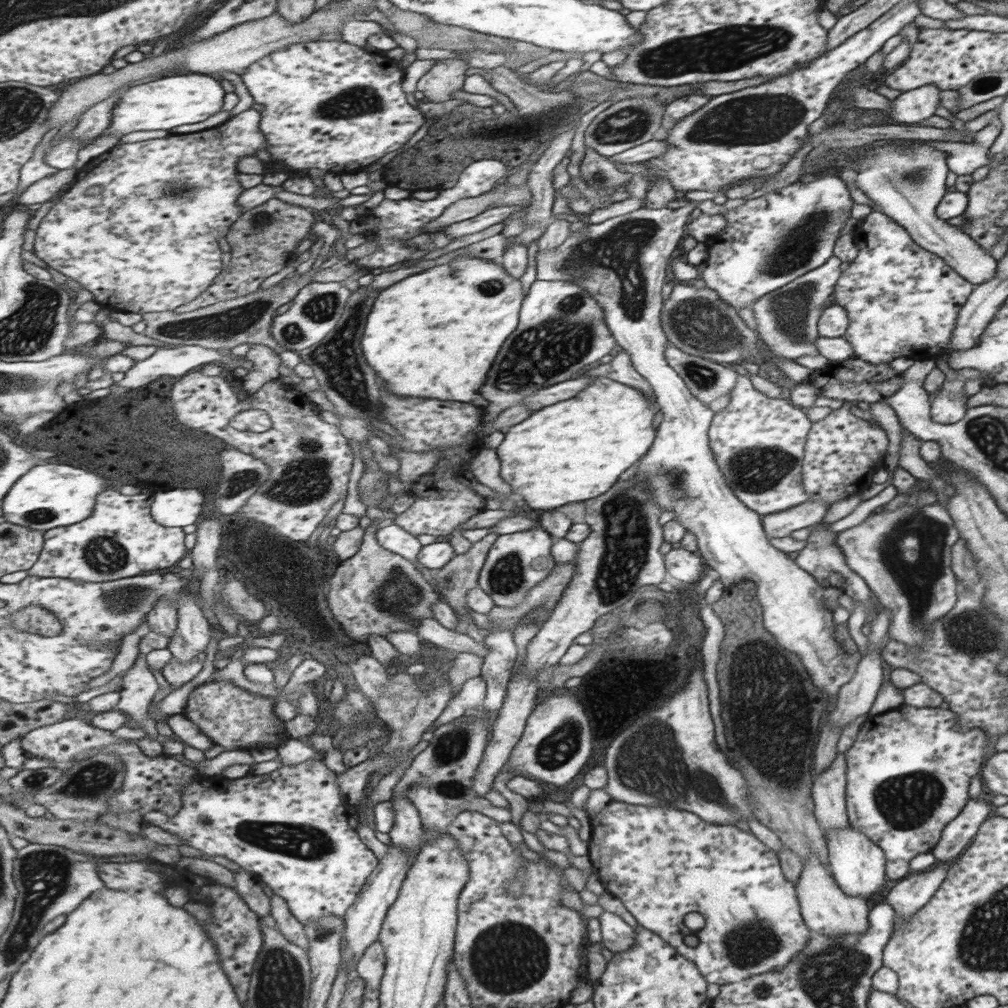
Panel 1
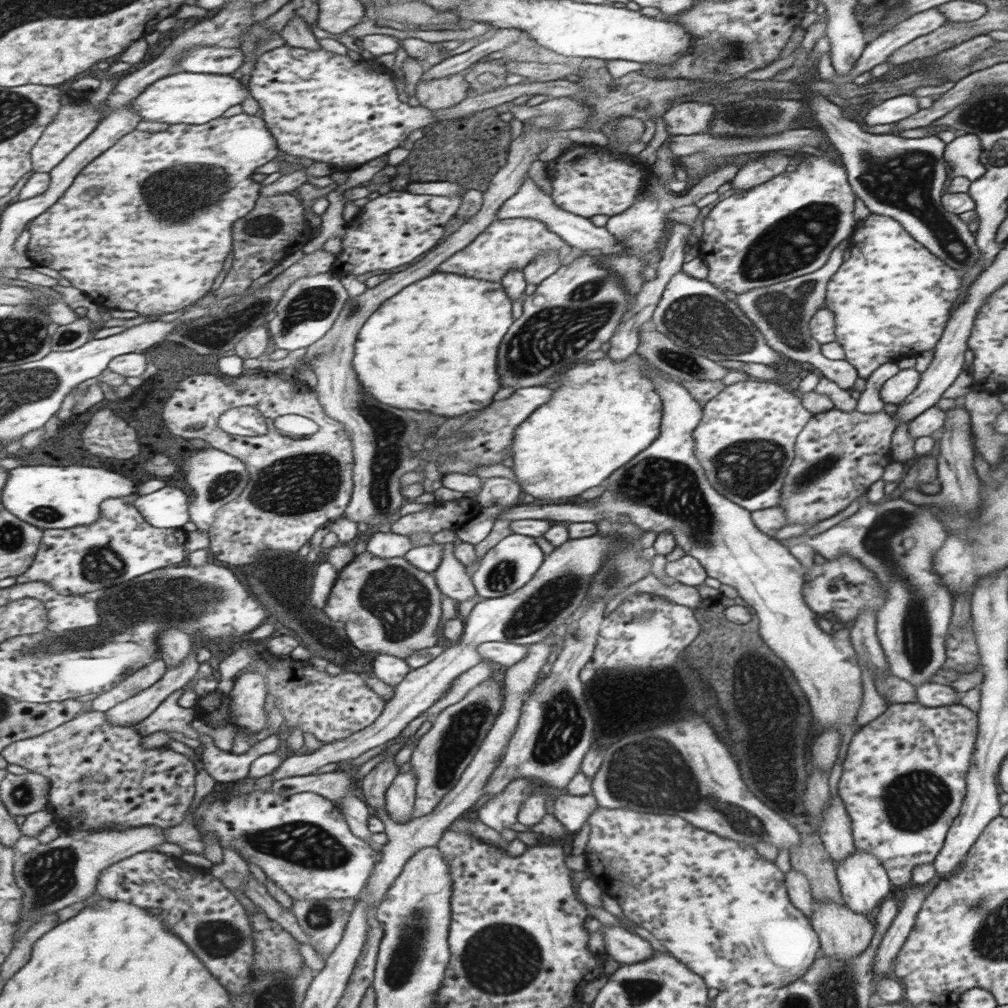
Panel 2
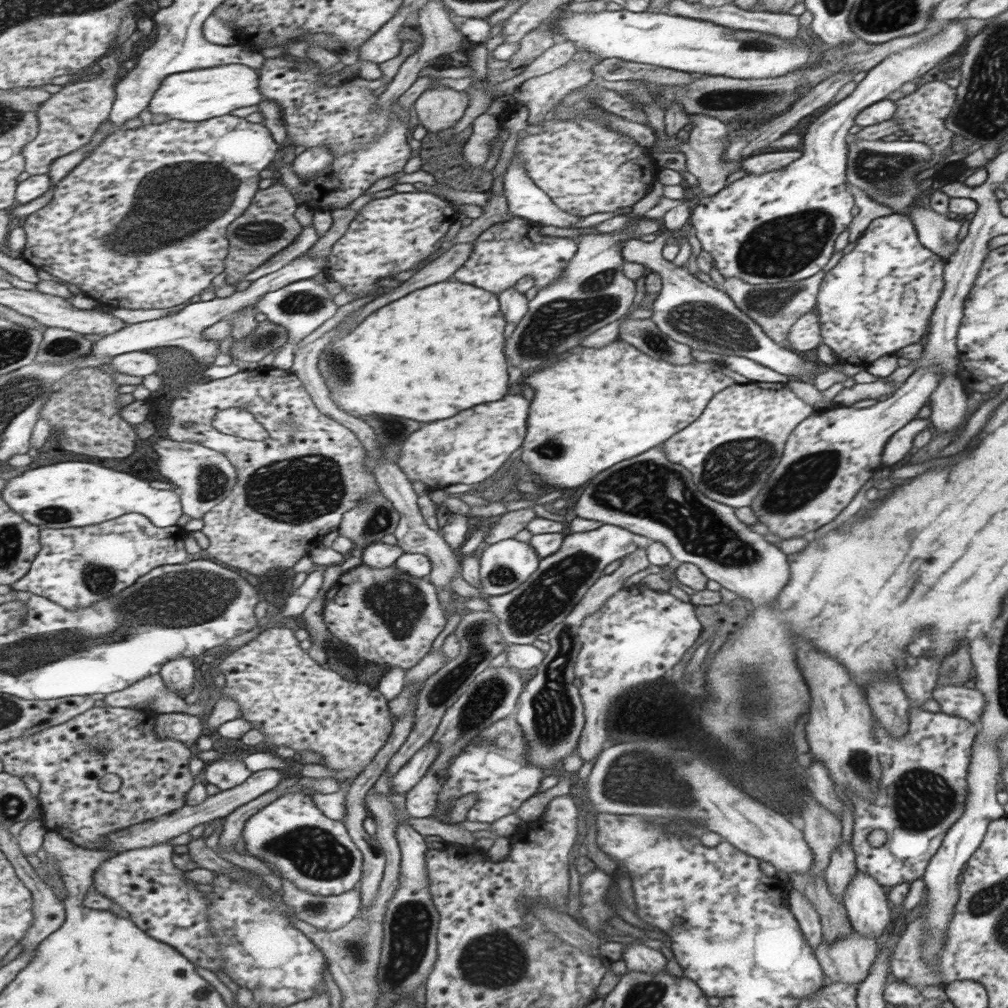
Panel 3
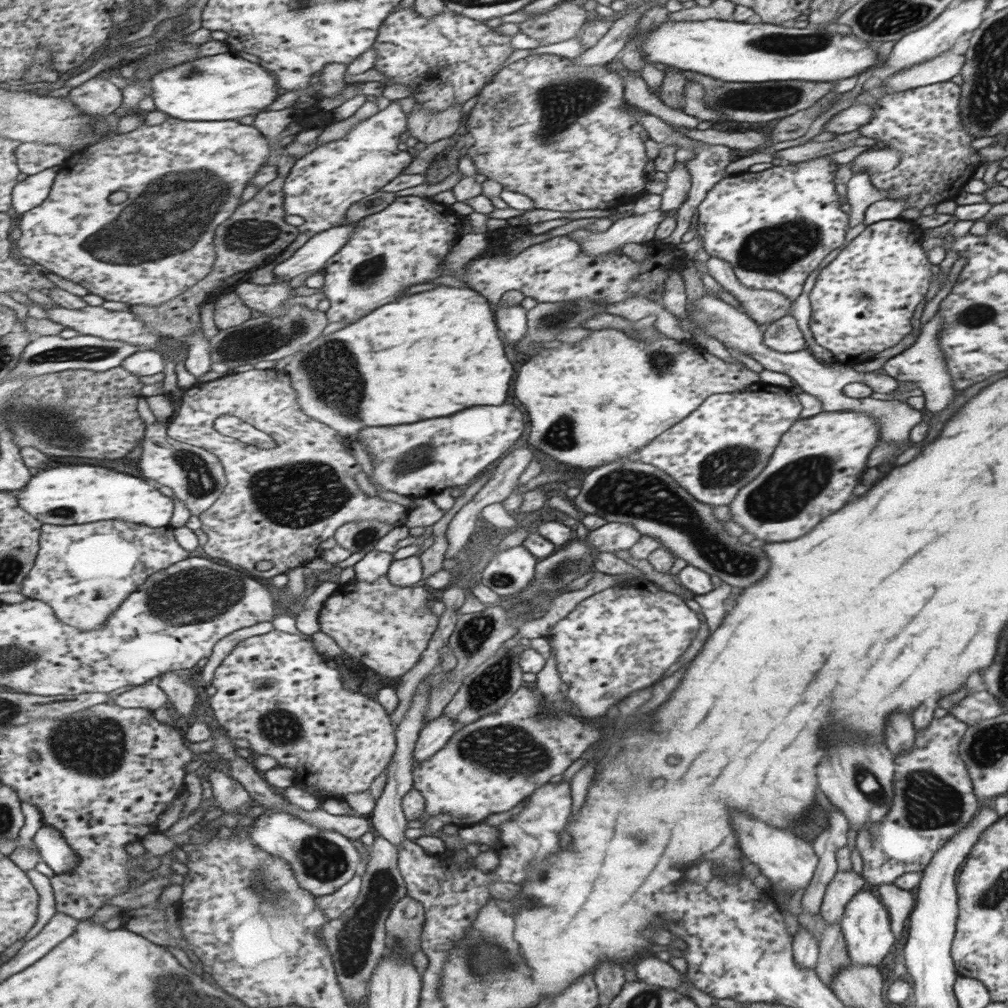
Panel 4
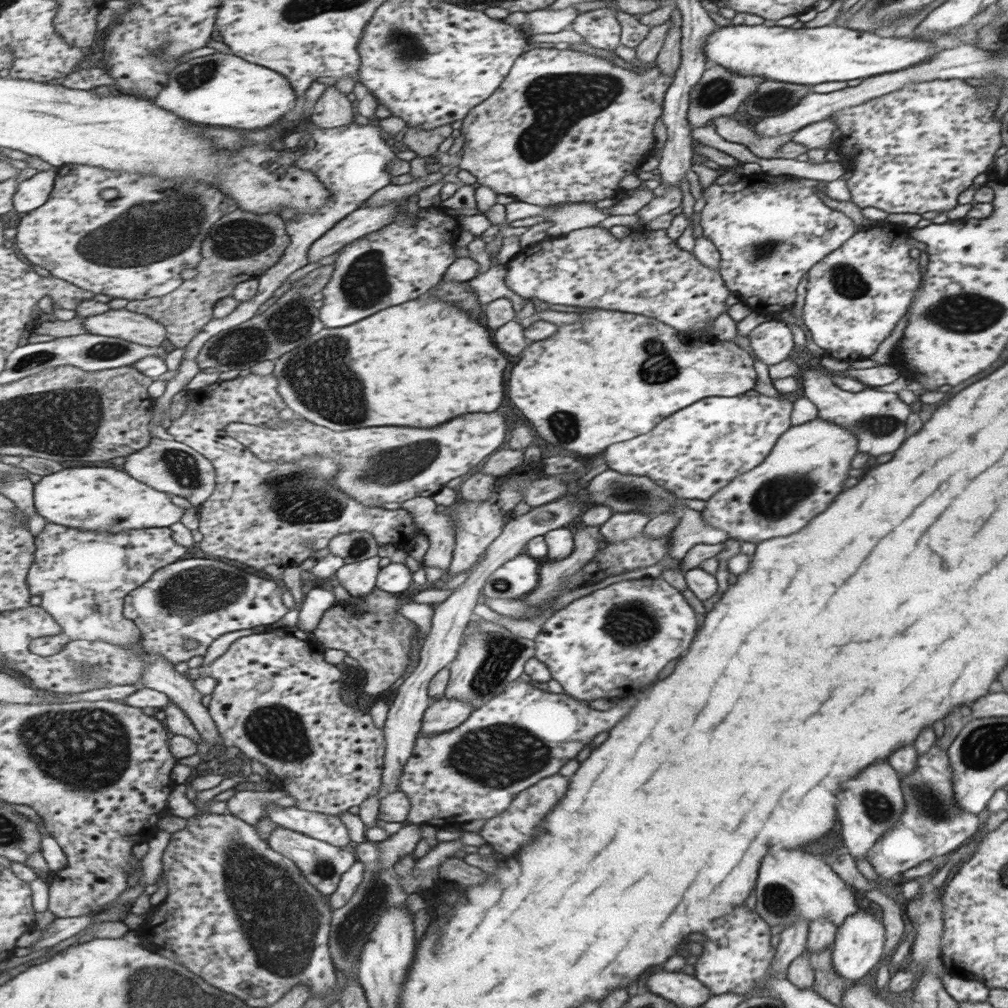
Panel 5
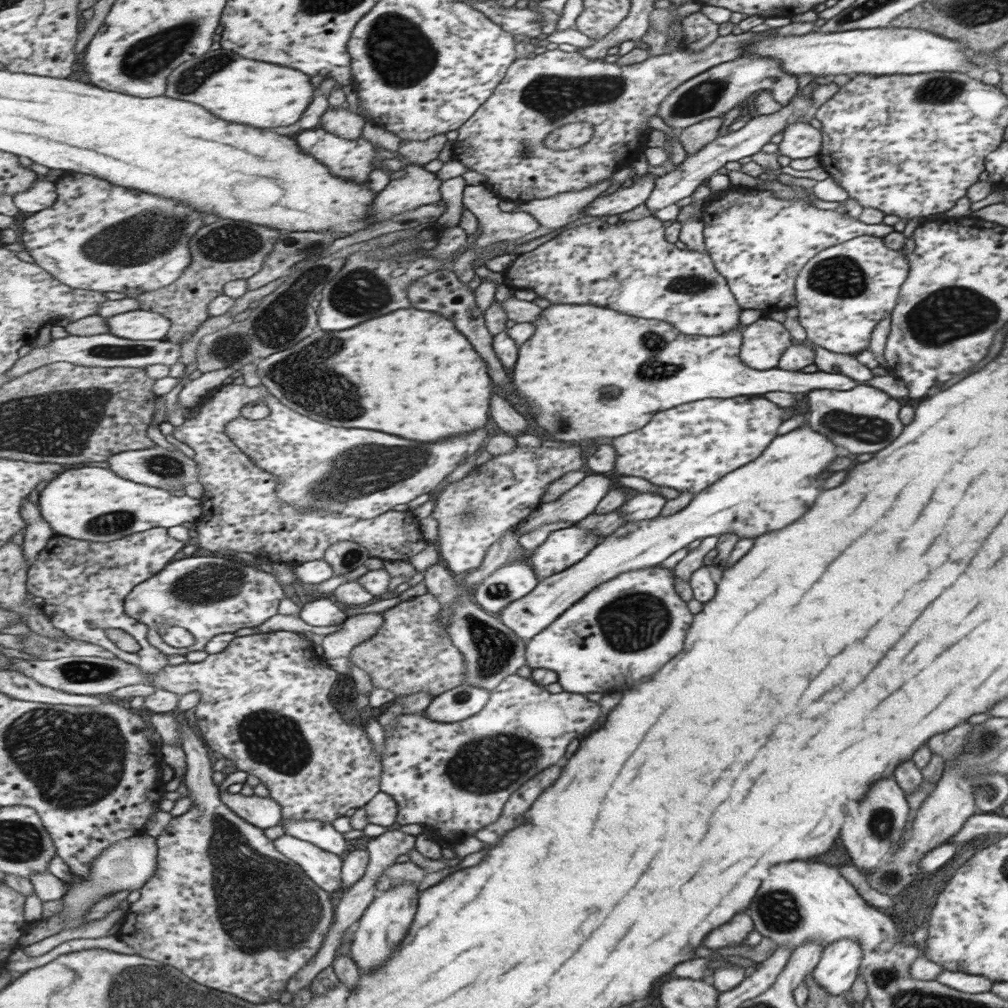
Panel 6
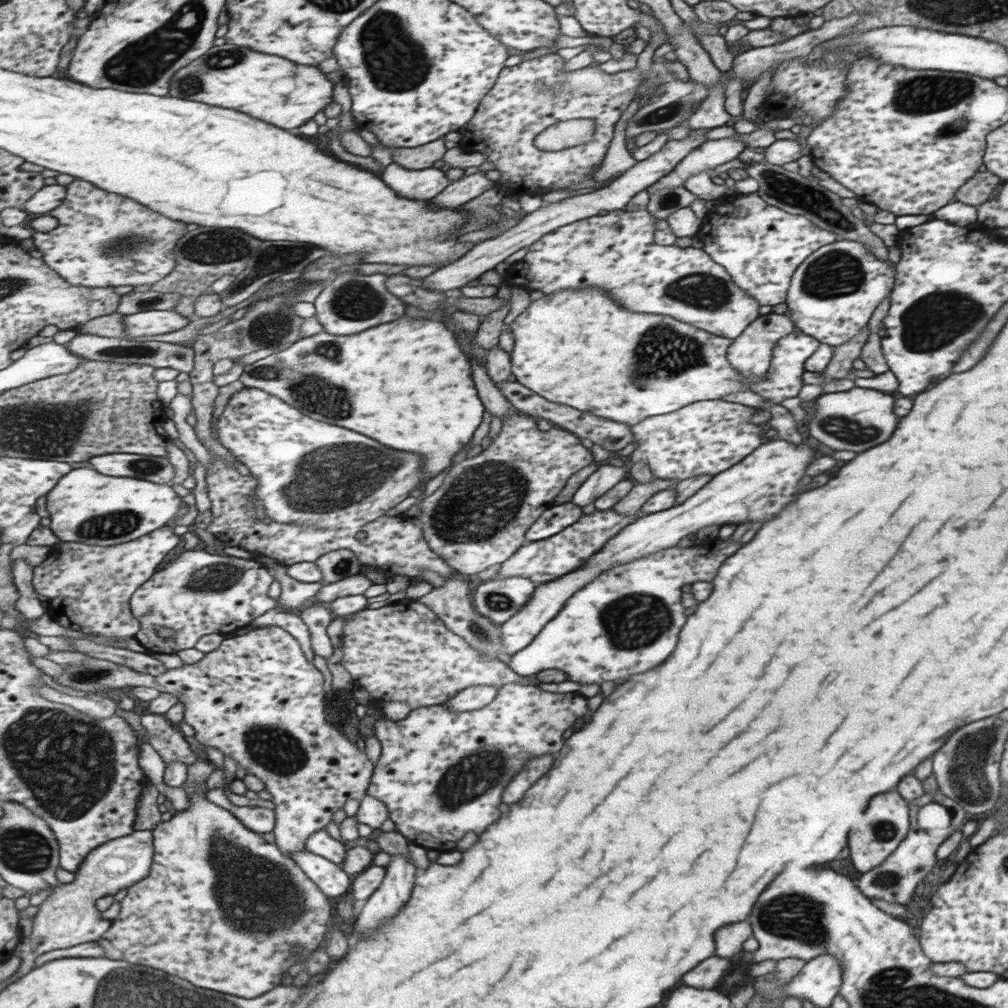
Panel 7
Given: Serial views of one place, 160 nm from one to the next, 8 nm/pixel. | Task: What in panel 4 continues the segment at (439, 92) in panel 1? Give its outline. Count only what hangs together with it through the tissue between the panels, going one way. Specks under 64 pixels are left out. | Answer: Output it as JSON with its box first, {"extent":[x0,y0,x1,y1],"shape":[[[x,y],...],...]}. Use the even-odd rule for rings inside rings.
{"extent":[407,105,463,145],"shape":[[[415,105],[408,116],[407,128],[410,136],[426,145],[444,138],[449,139],[451,136],[455,137],[455,132],[463,124],[461,107],[461,105],[455,105],[452,109],[443,110],[441,113],[431,113]]]}

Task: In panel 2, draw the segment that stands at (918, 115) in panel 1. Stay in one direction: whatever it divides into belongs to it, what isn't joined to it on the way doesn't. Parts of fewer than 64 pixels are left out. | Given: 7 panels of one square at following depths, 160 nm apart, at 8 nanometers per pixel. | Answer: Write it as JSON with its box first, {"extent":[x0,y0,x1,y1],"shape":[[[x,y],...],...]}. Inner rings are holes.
{"extent":[863,94,919,127],"shape":[[[901,94],[872,106],[863,122],[869,127],[895,124],[919,110],[918,102],[913,95]]]}

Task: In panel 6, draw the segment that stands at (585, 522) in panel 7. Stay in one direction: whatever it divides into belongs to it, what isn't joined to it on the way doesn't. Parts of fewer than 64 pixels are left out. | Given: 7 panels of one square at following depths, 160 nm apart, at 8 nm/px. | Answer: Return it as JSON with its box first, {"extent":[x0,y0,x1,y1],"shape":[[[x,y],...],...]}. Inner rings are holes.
{"extent":[528,524,598,579],"shape":[[[575,524],[553,530],[545,542],[531,552],[528,565],[536,578],[543,579],[568,569],[587,556],[598,543],[596,534]]]}

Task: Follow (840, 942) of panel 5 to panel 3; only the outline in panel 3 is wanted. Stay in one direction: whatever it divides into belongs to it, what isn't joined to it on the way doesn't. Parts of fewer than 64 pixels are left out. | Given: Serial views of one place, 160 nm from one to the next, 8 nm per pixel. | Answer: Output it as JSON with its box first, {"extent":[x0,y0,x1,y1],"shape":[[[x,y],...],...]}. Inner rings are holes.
{"extent":[841,871,889,939],"shape":[[[856,871],[841,898],[853,931],[874,939],[889,924],[889,906],[876,878]]]}

